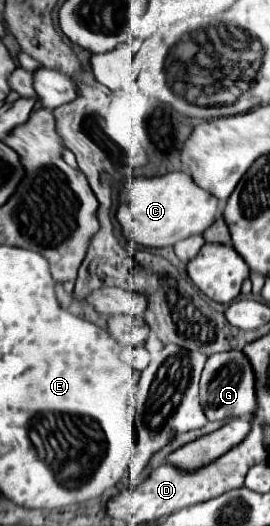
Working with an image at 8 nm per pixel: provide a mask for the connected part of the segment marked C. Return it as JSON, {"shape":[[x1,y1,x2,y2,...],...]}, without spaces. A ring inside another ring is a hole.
{"shape":[[169,172,169,174,157,176,157,178,135,178,133,182,127,184,127,188,121,196,121,206,117,210,117,218,123,226,125,236,131,242,137,242,137,244,149,246,149,248,173,246,177,240,183,240,193,234,203,234,219,216,221,216,219,200,213,194,199,188,187,172]]}

